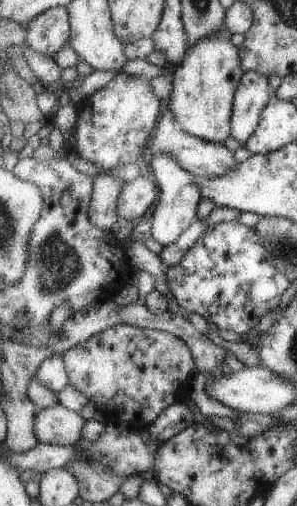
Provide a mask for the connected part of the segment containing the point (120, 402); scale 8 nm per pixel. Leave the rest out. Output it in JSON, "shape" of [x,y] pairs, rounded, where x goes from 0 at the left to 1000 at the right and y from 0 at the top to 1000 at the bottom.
{"shape":[[[401,640],[347,658],[303,666],[293,674],[256,682],[212,704],[226,723],[236,759],[273,771],[316,798],[340,806],[370,804],[397,820],[418,808],[451,804],[458,844],[498,844],[519,828],[539,824],[545,812],[620,789],[646,767],[657,735],[657,708],[643,686],[613,670],[562,656],[465,648],[434,640]]]}

